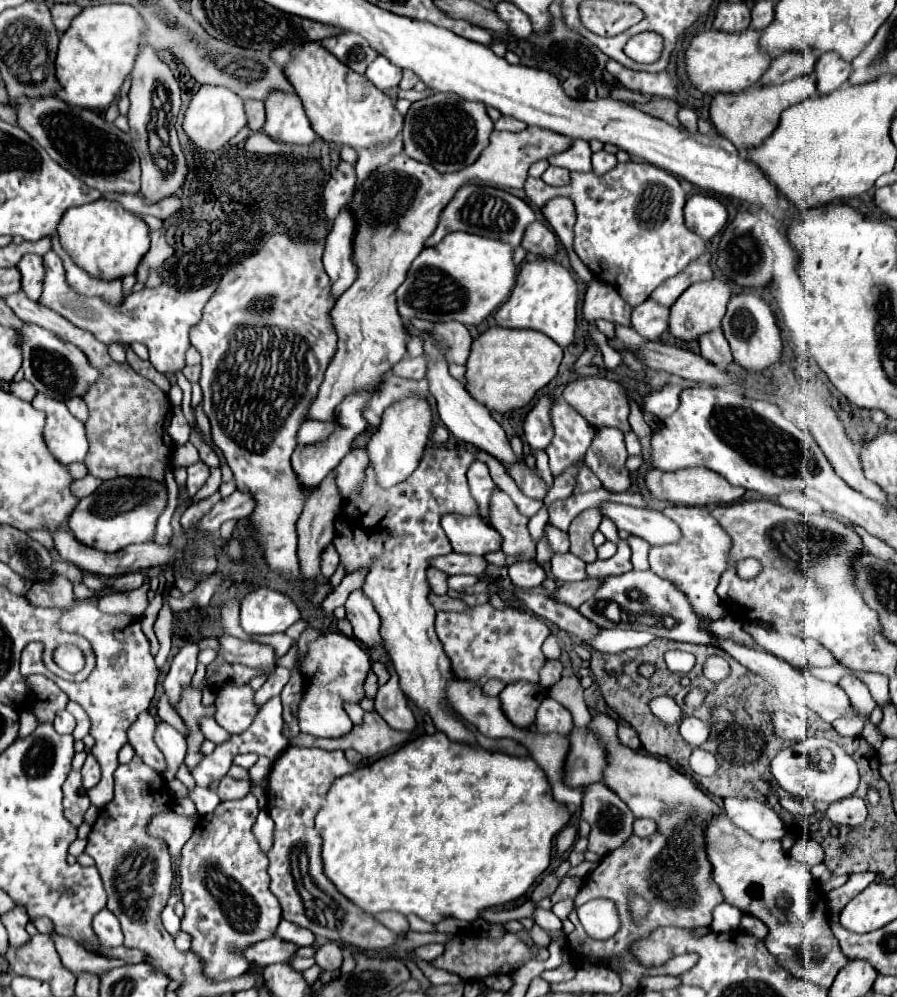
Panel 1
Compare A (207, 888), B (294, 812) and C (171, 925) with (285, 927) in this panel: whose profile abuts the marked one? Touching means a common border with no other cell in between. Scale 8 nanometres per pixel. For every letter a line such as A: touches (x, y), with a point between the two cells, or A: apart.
A: touches (277, 927)
B: touches (301, 927)
C: apart

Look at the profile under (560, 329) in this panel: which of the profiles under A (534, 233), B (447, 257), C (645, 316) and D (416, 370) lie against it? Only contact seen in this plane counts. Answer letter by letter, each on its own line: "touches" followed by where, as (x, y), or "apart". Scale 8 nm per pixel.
A: touches (540, 256)
B: touches (510, 294)
C: apart
D: apart

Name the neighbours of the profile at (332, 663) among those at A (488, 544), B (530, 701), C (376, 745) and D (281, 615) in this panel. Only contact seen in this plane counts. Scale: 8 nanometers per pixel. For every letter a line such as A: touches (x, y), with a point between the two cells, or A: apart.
A: apart
B: apart
C: touches (327, 737)
D: apart

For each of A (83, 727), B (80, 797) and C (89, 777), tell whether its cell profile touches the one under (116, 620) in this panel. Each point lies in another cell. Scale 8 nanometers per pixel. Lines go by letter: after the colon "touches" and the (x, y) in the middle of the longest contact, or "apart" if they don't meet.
A: touches (86, 713)
B: touches (88, 797)
C: touches (99, 768)

